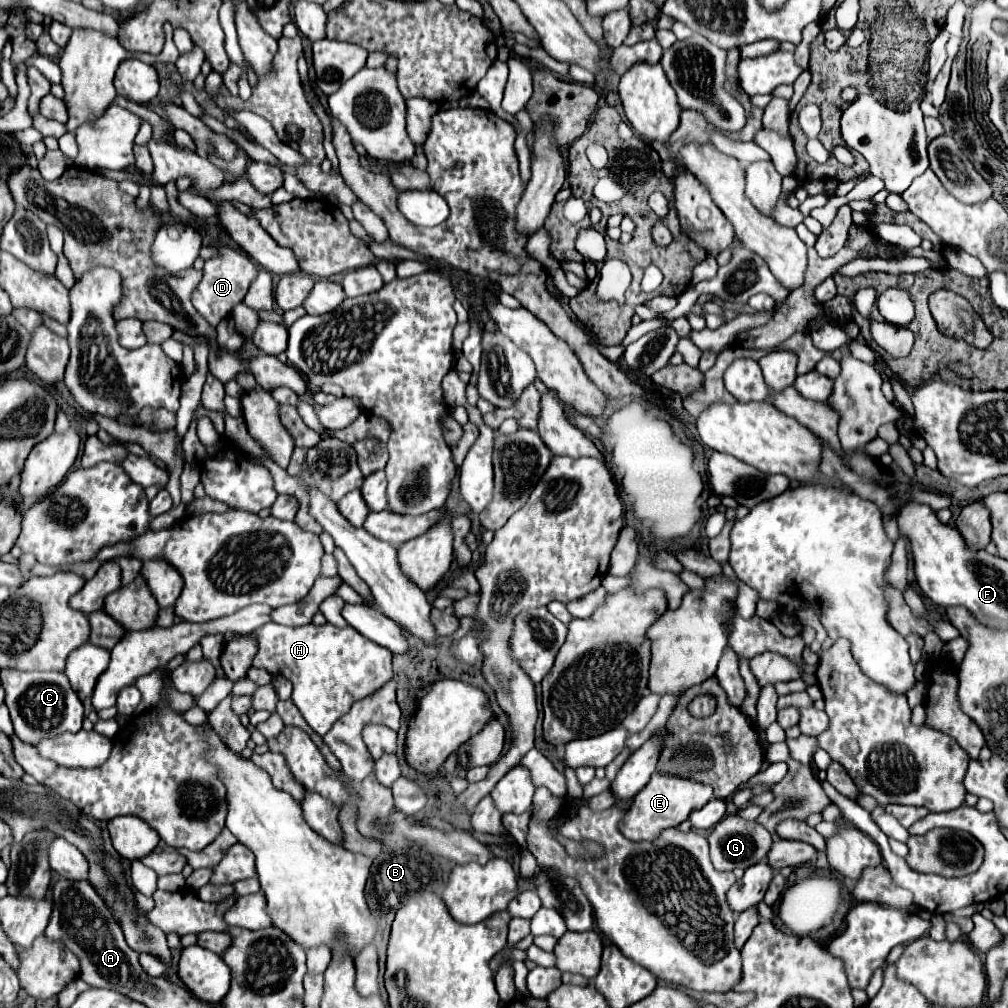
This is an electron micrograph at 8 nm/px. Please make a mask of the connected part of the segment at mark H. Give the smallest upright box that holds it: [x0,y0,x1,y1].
[254,622,392,734]

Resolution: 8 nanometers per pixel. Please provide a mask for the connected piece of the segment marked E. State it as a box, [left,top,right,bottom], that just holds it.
[618,774,712,840]

